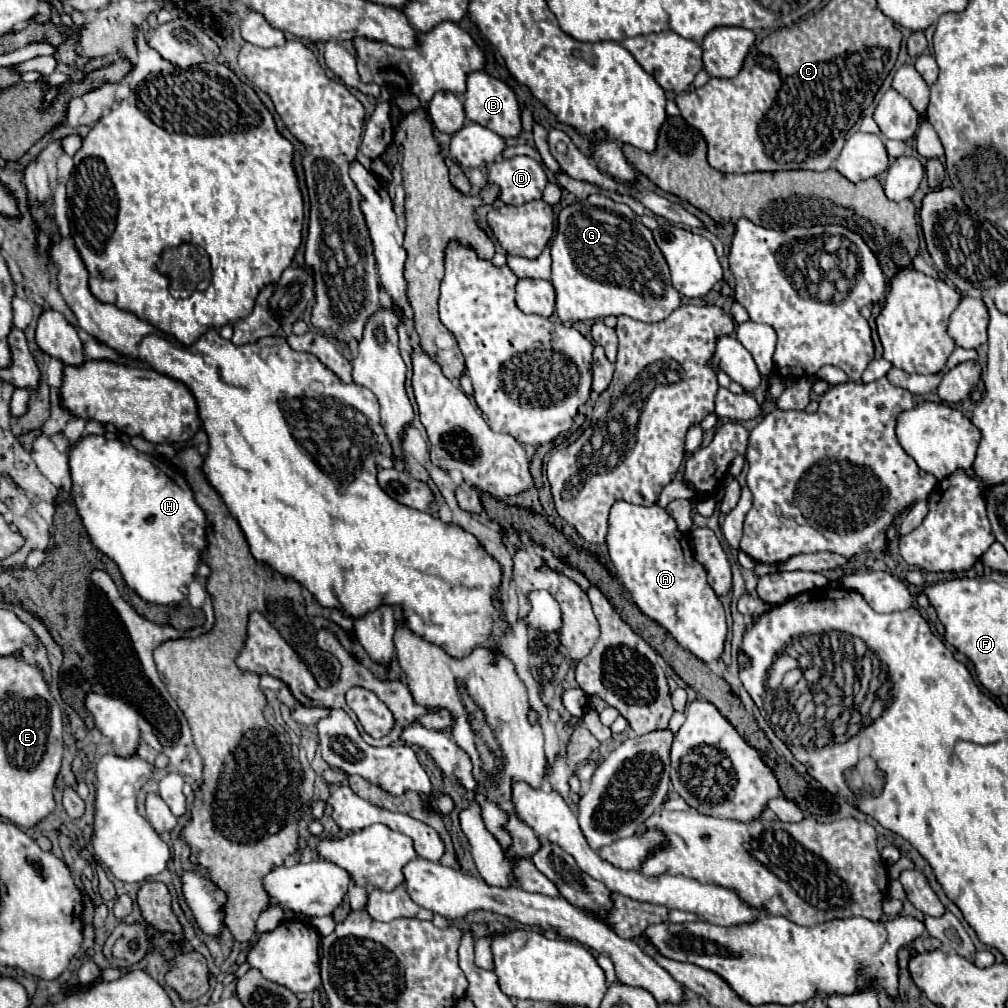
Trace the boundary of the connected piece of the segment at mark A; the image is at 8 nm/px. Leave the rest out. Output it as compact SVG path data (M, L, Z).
M615 502L609 514L607 550L615 564L617 578L631 592L643 614L663 626L685 650L705 664L719 660L727 636L725 610L713 588L707 584L705 568L695 560L689 536L679 532L665 508Z

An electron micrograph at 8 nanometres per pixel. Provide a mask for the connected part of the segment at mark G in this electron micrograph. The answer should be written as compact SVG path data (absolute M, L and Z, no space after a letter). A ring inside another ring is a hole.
M593 194L587 200L569 204L561 210L557 236L551 240L551 258L551 284L557 292L555 314L563 322L599 320L611 314L627 314L641 322L661 322L681 304L681 296L671 286L667 262L657 248L651 230L641 224L639 216L627 204L613 202L607 196Z

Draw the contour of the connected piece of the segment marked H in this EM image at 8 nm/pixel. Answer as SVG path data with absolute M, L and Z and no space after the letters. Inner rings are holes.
M107 436L81 438L77 446L69 448L69 466L75 506L87 528L87 534L93 546L119 566L127 586L149 604L179 606L181 602L185 602L181 588L189 586L195 580L197 566L207 548L205 512L197 506L195 494L189 488L187 480L173 466L167 468L165 462L135 450L131 444L125 444L119 438Z

